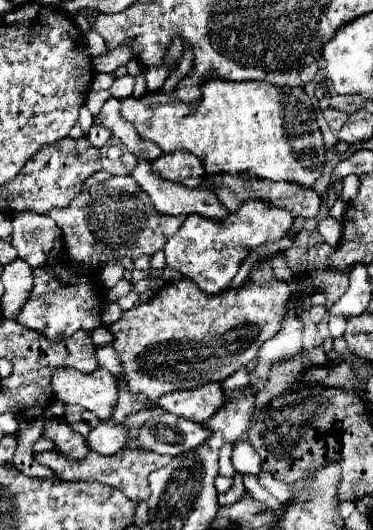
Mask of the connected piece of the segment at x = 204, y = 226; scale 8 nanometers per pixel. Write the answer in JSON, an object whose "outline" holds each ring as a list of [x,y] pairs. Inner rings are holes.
{"outline":[[[246,200],[224,220],[210,220],[198,214],[190,214],[186,216],[182,228],[164,246],[166,266],[194,280],[206,294],[218,294],[228,288],[230,280],[236,276],[240,264],[248,258],[250,252],[262,244],[282,240],[292,224],[292,212],[278,206],[274,208],[274,204],[268,204],[266,200]]]}

